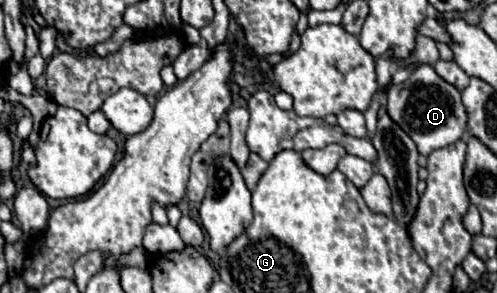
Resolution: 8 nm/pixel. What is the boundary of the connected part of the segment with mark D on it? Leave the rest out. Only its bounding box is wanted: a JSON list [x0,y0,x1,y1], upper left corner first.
[387,64,467,156]

